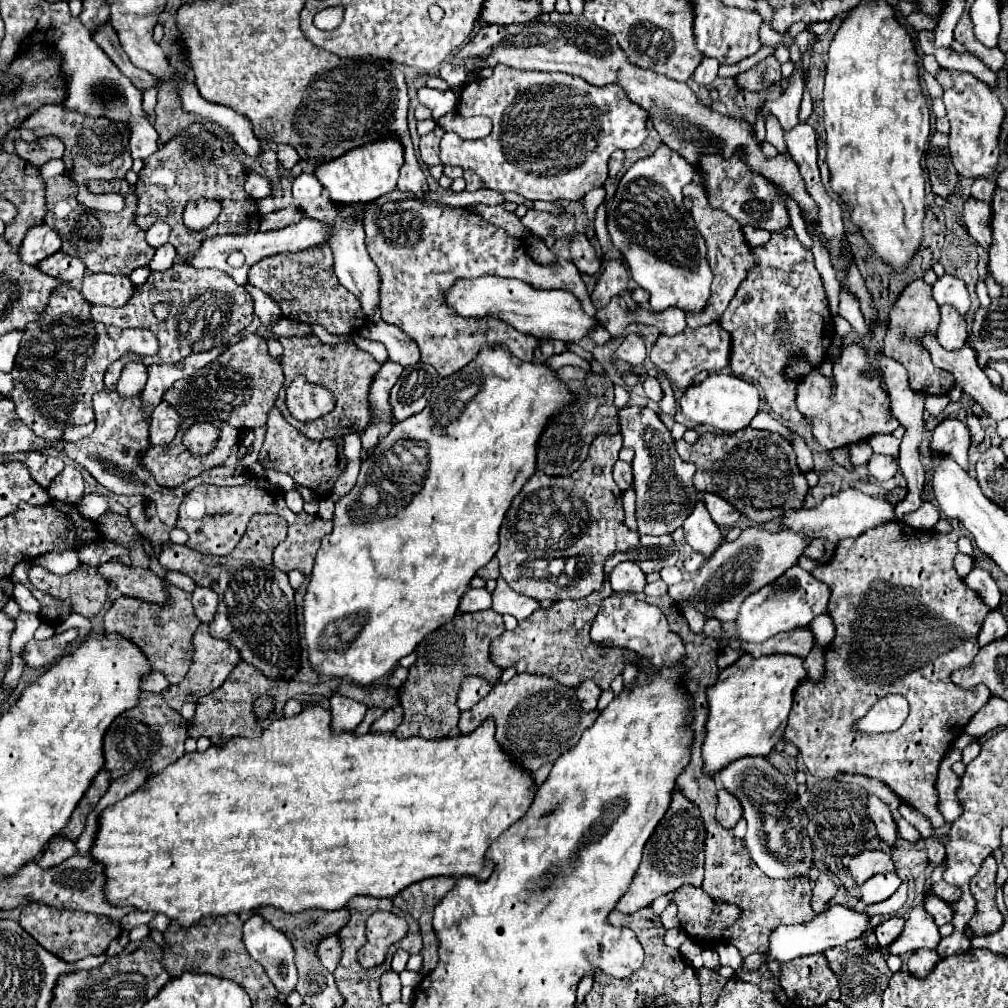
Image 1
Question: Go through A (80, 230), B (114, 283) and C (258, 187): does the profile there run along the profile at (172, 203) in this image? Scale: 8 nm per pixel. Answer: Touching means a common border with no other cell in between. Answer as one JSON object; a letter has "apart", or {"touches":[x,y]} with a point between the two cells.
{"A":{"touches":[135,209]},"B":"apart","C":{"touches":[244,188]}}

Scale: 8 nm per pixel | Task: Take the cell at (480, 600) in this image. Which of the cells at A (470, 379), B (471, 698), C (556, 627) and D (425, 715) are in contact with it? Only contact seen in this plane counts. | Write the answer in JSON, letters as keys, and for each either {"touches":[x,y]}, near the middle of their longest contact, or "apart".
{"A":{"touches":[460,599]},"B":"apart","C":"apart","D":{"touches":[473,611]}}

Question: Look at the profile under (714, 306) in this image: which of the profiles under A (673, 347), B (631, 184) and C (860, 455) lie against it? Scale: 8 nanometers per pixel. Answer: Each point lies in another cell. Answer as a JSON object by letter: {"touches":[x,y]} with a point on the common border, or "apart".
{"A":{"touches":[702,325]},"B":{"touches":[706,261]},"C":"apart"}

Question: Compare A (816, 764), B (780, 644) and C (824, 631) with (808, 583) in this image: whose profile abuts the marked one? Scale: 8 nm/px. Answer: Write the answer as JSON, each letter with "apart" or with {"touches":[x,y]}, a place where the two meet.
{"A":{"touches":[828,589]},"B":{"touches":[774,635]},"C":{"touches":[816,616]}}

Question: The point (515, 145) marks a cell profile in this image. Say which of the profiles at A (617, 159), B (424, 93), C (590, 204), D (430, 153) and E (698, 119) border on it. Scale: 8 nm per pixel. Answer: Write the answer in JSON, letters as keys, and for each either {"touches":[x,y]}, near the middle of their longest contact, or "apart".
{"A":{"touches":[610,156]},"B":{"touches":[457,101]},"C":{"touches":[590,190]},"D":{"touches":[439,147]},"E":{"touches":[585,80]}}

